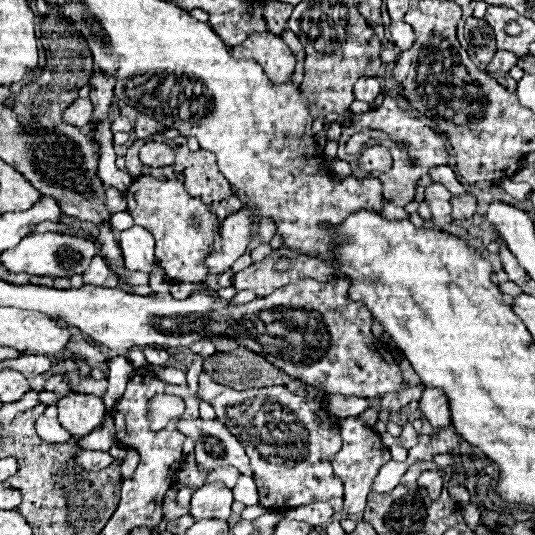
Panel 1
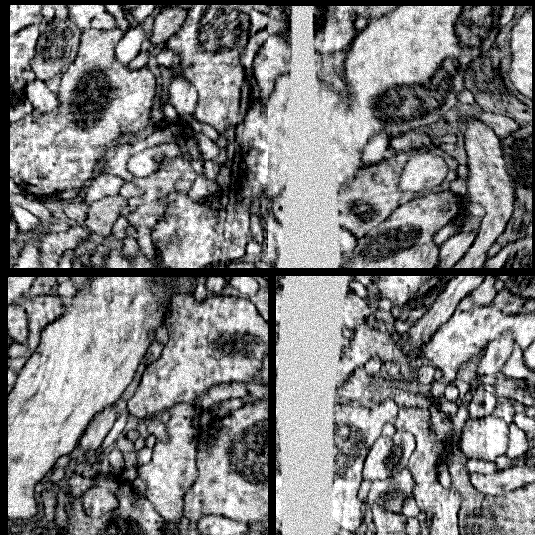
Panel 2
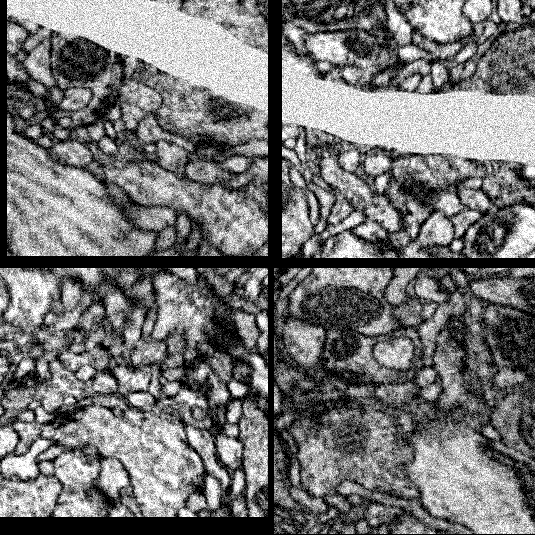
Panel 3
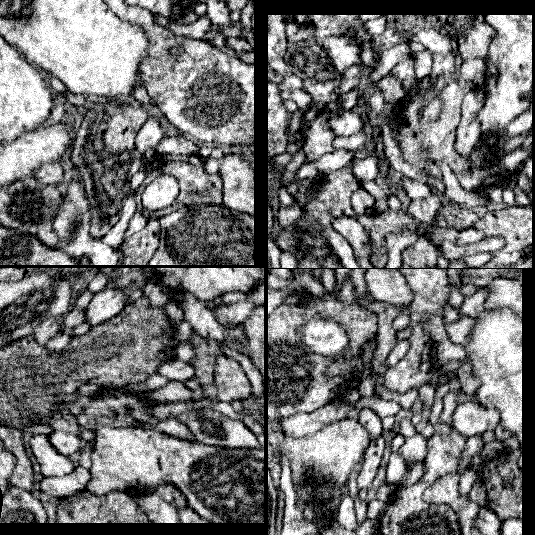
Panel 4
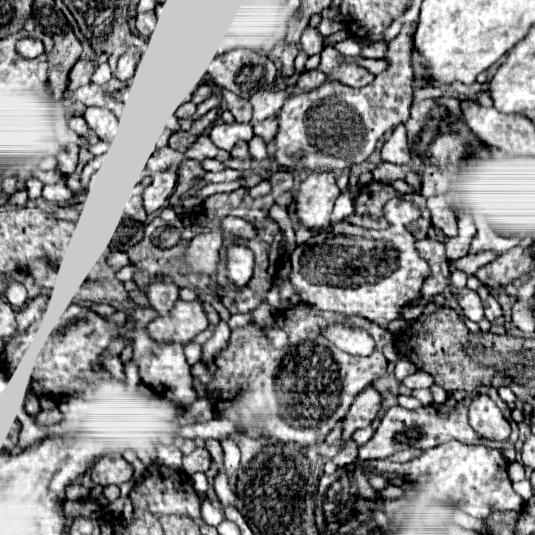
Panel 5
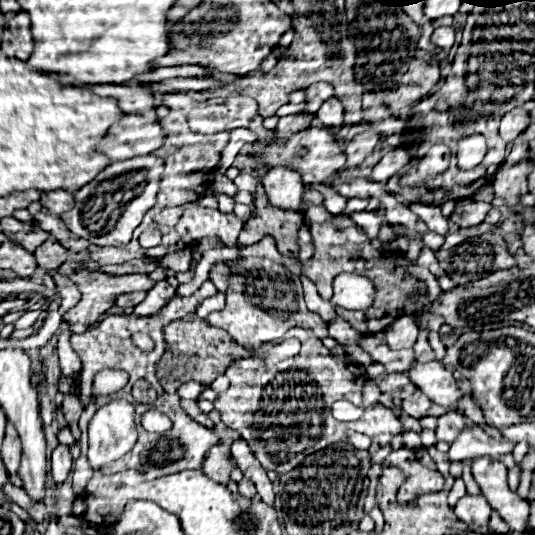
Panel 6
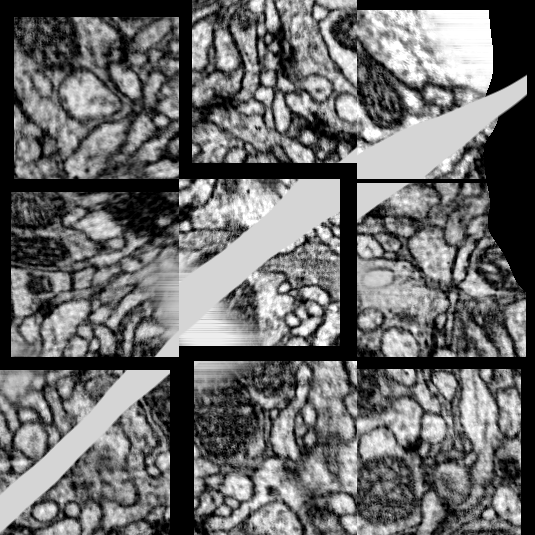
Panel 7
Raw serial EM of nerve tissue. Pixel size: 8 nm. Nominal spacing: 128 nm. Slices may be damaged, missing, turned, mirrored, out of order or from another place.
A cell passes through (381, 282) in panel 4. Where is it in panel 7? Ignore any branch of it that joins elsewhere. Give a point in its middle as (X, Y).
(58, 328)

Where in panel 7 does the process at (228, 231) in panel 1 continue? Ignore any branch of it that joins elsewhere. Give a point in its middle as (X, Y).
(227, 59)

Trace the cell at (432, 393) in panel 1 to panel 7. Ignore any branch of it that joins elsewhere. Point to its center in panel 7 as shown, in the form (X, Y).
(31, 440)

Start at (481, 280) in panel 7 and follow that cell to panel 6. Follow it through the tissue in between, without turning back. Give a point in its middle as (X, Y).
(40, 338)

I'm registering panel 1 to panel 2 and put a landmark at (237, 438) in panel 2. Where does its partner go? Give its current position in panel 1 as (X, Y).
(301, 424)

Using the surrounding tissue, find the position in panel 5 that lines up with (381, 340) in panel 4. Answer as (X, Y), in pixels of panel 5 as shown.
(211, 366)

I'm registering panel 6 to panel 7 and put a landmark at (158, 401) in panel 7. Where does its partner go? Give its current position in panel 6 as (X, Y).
(362, 465)

